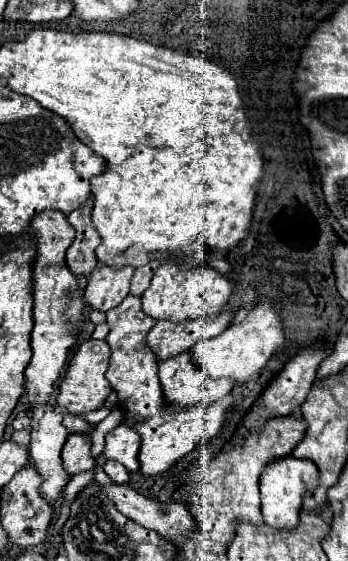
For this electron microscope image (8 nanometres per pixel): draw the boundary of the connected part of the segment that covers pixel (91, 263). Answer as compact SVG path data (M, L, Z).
M91 199L85 203L85 207L79 207L77 211L69 213L69 225L75 229L75 241L67 249L67 265L75 275L91 275L91 271L97 267L95 249L101 243L97 231L93 229L93 223L89 219L91 215Z

